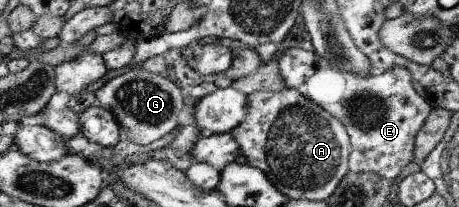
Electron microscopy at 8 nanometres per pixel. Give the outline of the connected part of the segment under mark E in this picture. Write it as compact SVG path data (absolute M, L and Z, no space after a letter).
M284 46L276 59L286 87L296 88L343 123L351 141L350 172L366 172L394 181L413 161L415 137L433 108L412 85L409 70L393 67L364 78L334 68L313 51Z

